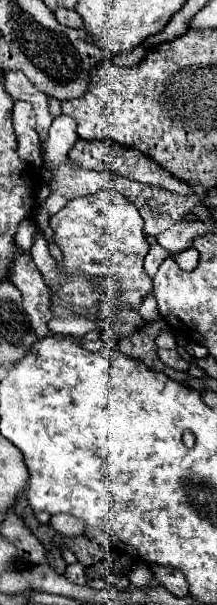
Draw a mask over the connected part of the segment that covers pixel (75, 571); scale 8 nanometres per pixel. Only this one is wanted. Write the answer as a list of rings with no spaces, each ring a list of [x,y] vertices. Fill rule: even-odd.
[[[74,563],[74,565],[68,565],[66,567],[66,573],[64,573],[72,583],[76,585],[88,585],[90,583],[90,577],[86,575],[86,567],[82,563]]]

